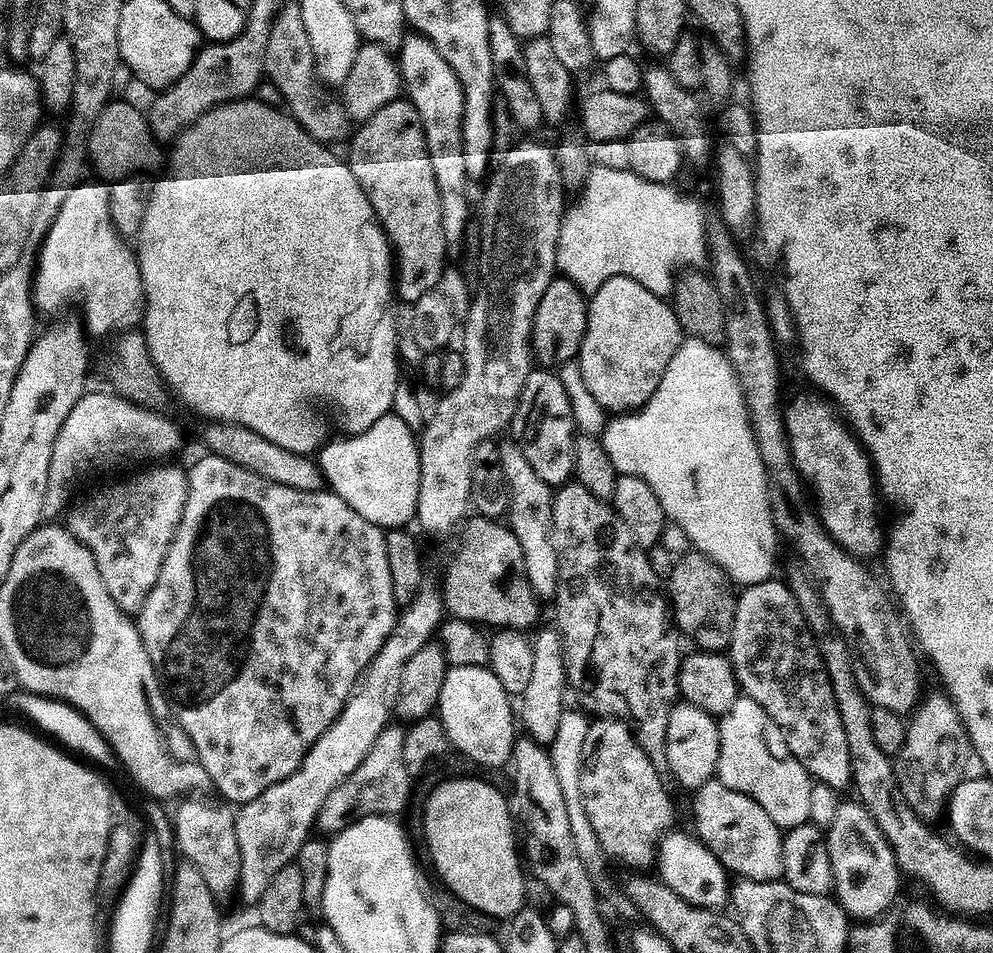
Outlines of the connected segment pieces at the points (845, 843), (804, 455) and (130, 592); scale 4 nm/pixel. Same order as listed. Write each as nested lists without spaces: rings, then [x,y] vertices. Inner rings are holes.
[[[852,800],[837,803],[833,822],[826,832],[832,887],[835,899],[853,921],[871,922],[897,903],[896,891],[900,888],[902,873],[892,847],[886,842],[882,830],[878,830],[874,818],[870,818],[863,804]]]
[[[800,396],[792,405],[787,405],[784,431],[788,437],[788,449],[792,452],[792,462],[810,492],[812,487],[816,495],[814,508],[825,530],[853,556],[868,558],[864,556],[872,556],[876,552],[878,492],[874,487],[874,469],[868,453],[850,431],[849,425],[837,415],[827,399],[819,399]]]
[[[152,466],[149,472],[144,472],[141,476],[136,476],[133,480],[124,480],[121,484],[112,484],[109,488],[104,488],[101,492],[93,494],[89,500],[84,500],[76,509],[73,507],[71,511],[67,513],[68,522],[66,522],[66,528],[69,532],[74,533],[86,547],[92,552],[92,558],[98,568],[98,574],[102,574],[104,584],[108,587],[108,592],[111,596],[118,598],[118,603],[121,608],[125,610],[139,609],[140,605],[144,603],[144,599],[148,596],[148,591],[154,586],[154,582],[158,578],[160,573],[160,567],[164,561],[164,555],[169,549],[169,545],[173,543],[174,537],[177,535],[176,527],[180,521],[180,515],[184,509],[184,502],[188,497],[188,477],[183,471],[179,472],[176,468],[156,468],[160,466]]]

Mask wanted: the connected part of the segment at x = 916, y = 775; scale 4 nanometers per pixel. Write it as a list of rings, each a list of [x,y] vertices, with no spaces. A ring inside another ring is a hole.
[[[944,694],[927,700],[928,697],[911,713],[906,724],[904,745],[894,760],[896,779],[921,818],[928,818],[935,804],[943,805],[947,801],[952,789],[965,775],[964,767],[970,757],[968,732],[960,722],[956,705]]]

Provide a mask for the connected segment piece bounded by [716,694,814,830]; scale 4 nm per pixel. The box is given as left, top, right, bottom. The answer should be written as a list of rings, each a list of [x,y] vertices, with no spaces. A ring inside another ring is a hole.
[[[745,694],[737,695],[734,706],[719,717],[720,753],[716,776],[730,790],[746,794],[770,814],[770,822],[787,830],[799,824],[809,823],[809,801],[813,779],[802,762],[791,753],[784,732],[769,714]]]

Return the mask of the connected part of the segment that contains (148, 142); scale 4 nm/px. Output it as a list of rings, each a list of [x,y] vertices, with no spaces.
[[[122,98],[104,105],[89,129],[86,141],[87,159],[92,159],[92,168],[101,176],[101,181],[115,182],[135,177],[140,174],[136,172],[146,171],[159,158],[160,152],[146,117],[143,111],[128,105]]]

